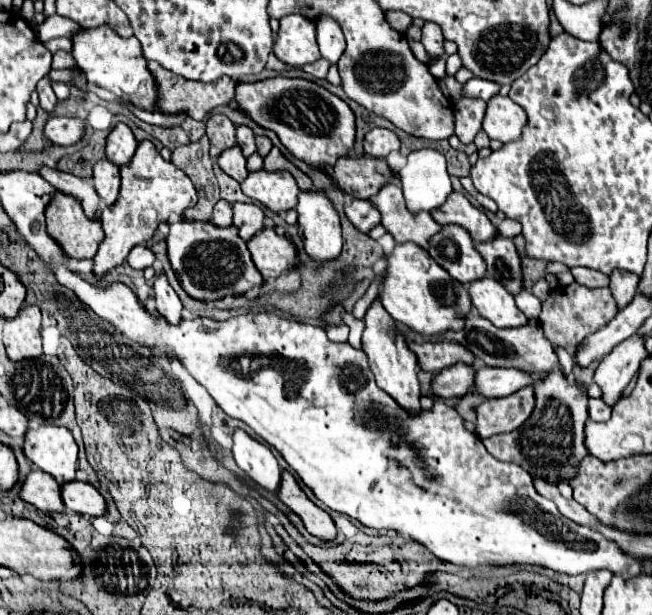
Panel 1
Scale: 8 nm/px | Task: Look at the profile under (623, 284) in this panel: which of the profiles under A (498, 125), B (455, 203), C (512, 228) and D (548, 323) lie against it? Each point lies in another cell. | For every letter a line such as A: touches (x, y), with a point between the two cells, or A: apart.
A: apart
B: apart
C: apart
D: touches (613, 298)

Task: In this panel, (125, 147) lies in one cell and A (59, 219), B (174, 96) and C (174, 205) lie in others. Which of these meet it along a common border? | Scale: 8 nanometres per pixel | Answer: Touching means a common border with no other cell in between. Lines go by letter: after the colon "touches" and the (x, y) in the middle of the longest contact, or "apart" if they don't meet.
A: apart
B: apart
C: touches (132, 157)

